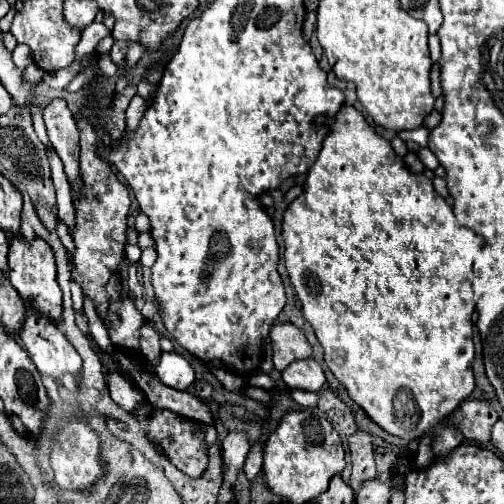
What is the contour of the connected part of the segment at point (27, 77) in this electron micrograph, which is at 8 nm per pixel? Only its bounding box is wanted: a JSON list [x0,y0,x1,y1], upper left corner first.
[24,64,45,86]

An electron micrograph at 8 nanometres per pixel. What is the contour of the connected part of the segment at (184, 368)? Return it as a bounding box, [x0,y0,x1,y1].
[156,352,194,390]

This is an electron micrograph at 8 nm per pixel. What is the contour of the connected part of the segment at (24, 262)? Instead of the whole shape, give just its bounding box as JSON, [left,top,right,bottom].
[8,238,62,322]

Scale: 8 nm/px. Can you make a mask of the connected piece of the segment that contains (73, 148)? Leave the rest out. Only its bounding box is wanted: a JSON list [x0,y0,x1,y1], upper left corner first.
[44,98,80,188]

